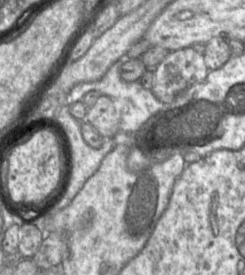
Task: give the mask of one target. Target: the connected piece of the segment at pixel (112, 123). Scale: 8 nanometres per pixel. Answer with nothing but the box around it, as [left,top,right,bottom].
[85,95,120,138]

